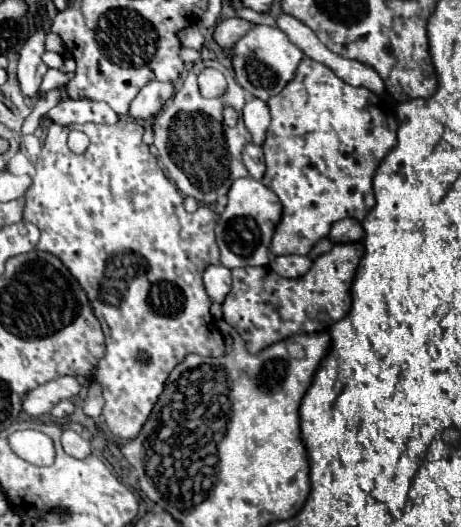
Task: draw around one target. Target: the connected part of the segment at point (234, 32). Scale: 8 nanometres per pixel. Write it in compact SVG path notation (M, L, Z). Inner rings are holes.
M237 17L227 19L227 21L223 21L215 27L213 37L225 51L231 51L233 41L237 41L237 37L243 37L251 27L253 27L253 23L249 23L249 21L243 21L243 19L237 19Z

